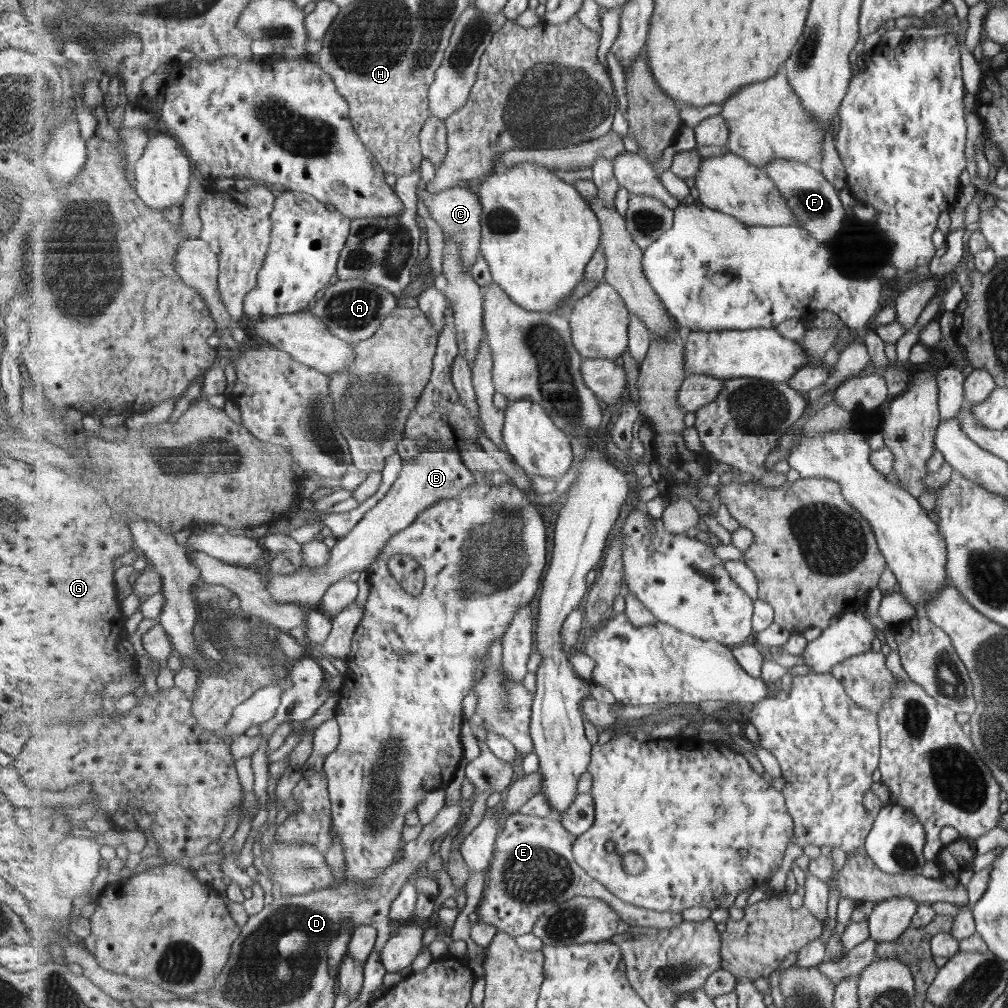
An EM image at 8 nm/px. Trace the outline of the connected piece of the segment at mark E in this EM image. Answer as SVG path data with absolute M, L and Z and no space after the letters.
M515 812L508 815L504 822L504 829L498 834L495 848L494 860L487 872L484 895L476 909L479 920L491 924L498 930L502 930L512 937L523 936L534 932L539 918L549 909L557 904L563 904L576 896L594 896L608 902L617 914L630 926L649 926L659 930L662 928L675 928L684 922L681 913L659 912L648 908L641 908L634 904L625 902L621 897L613 894L604 884L593 878L587 871L583 870L576 862L574 854L573 835L563 826L558 817L536 817Z

